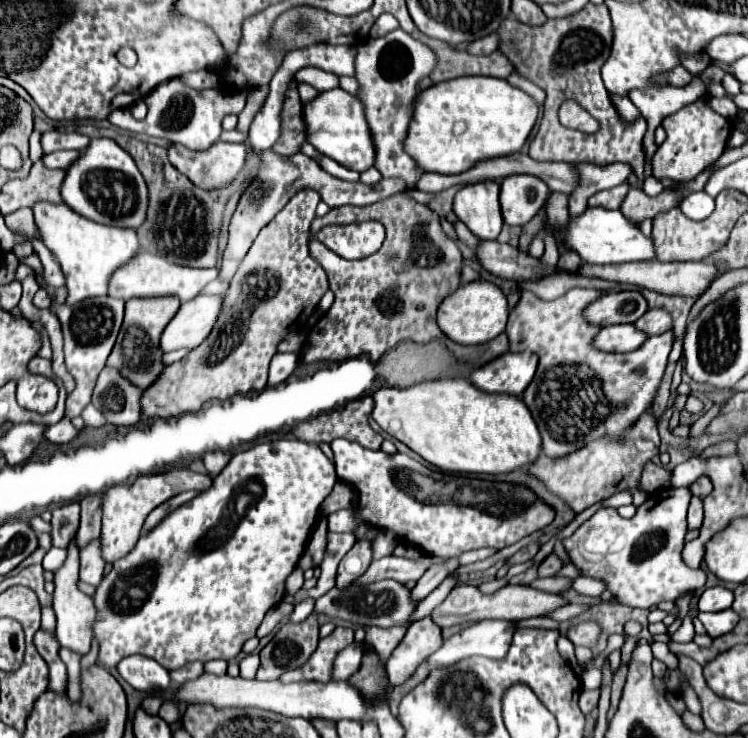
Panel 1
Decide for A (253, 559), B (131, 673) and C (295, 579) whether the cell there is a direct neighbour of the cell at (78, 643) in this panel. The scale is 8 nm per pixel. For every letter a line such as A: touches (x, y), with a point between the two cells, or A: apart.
A: touches (94, 617)
B: apart
C: apart

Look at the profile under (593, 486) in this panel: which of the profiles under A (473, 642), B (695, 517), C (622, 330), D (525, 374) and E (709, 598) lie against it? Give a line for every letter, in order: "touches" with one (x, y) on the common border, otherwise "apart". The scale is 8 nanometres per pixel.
A: apart
B: apart
C: apart
D: apart
E: apart

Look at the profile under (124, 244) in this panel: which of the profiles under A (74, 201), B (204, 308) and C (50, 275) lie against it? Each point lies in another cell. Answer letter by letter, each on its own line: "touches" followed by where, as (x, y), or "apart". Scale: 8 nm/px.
A: touches (95, 221)
B: apart
C: touches (57, 261)

